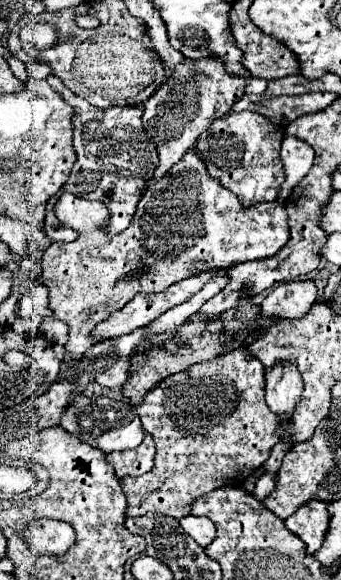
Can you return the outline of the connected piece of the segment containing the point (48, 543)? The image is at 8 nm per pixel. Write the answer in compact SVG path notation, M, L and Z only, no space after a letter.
M37 519L23 529L23 539L37 555L61 559L75 545L77 533L65 521Z

